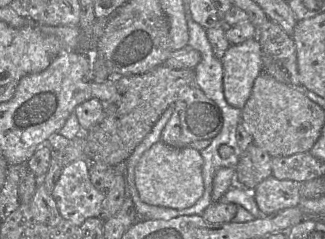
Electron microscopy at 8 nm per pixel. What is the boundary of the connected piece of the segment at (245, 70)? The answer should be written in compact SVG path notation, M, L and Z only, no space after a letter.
M258 39L230 45L220 60L224 97L229 105L241 110L250 97L254 80L262 72L263 52Z

